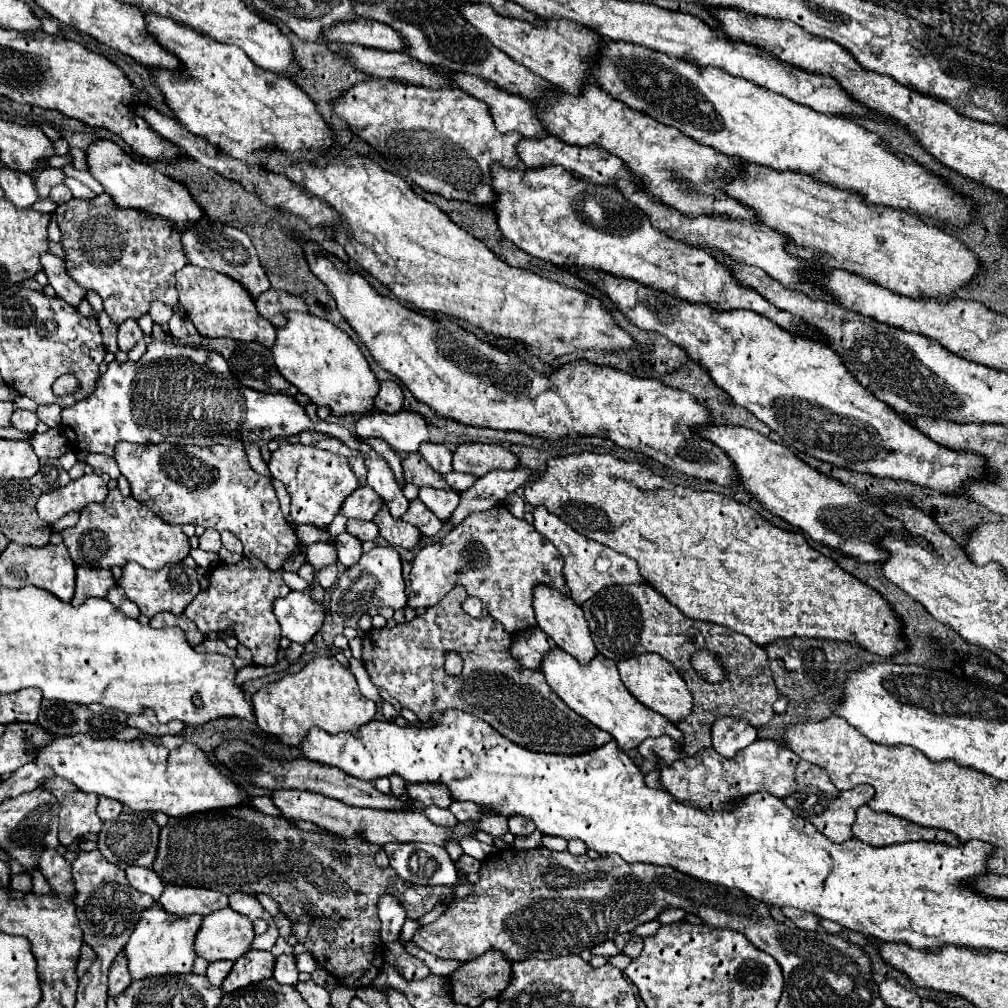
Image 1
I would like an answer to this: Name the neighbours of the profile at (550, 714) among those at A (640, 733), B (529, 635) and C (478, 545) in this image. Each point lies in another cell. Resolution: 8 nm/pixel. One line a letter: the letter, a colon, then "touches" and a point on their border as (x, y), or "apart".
A: touches (573, 709)
B: touches (517, 661)
C: touches (448, 592)

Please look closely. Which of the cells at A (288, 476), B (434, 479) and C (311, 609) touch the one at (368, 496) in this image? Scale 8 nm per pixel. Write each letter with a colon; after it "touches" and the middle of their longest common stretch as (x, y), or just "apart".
A: touches (345, 499)
B: apart
C: apart

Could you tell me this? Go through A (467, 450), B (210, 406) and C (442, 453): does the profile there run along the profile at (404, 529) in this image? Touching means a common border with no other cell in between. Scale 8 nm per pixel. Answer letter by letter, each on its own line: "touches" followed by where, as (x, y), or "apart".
A: apart
B: touches (390, 513)
C: apart

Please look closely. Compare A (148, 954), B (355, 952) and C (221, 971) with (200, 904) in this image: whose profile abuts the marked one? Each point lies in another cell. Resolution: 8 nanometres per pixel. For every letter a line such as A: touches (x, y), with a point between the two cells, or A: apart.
A: touches (174, 913)
B: touches (198, 887)
C: apart

